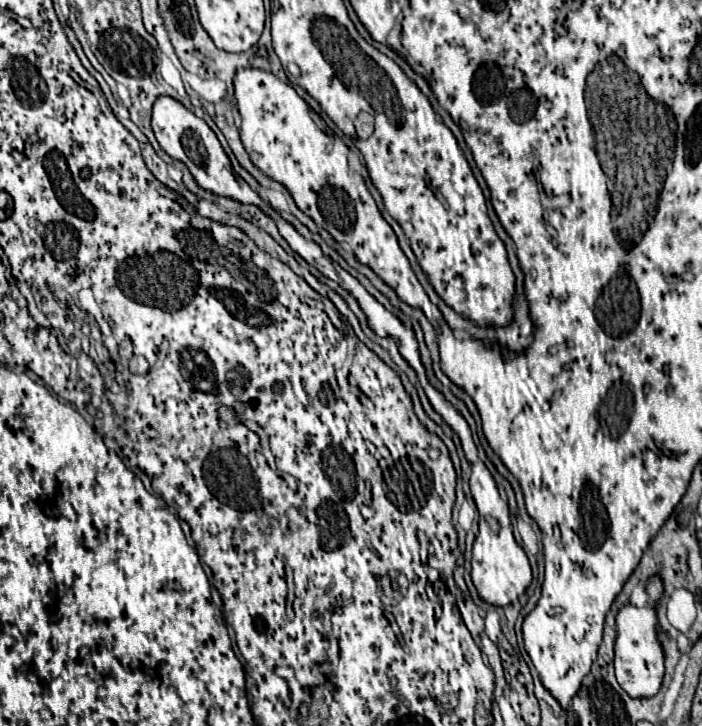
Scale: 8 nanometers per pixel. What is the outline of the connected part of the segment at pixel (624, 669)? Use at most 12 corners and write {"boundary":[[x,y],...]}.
{"boundary":[[657,602],[625,604],[615,618],[615,678],[631,698],[651,698],[665,674]]}

